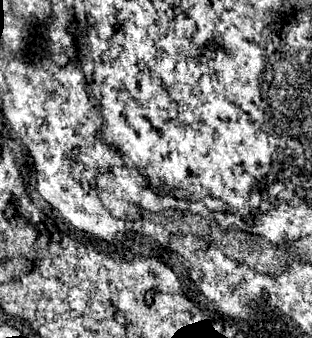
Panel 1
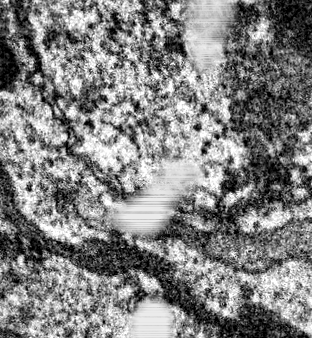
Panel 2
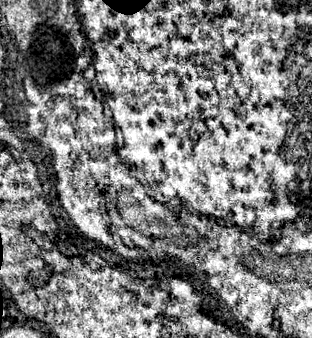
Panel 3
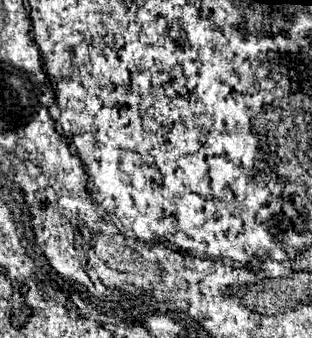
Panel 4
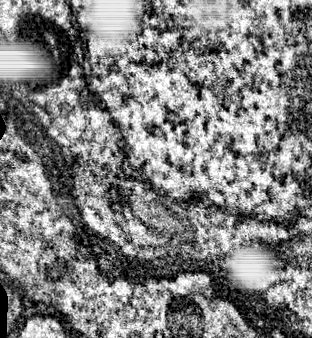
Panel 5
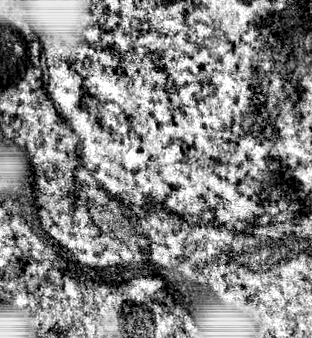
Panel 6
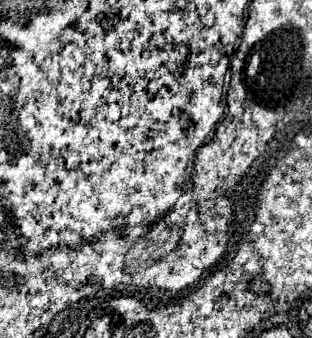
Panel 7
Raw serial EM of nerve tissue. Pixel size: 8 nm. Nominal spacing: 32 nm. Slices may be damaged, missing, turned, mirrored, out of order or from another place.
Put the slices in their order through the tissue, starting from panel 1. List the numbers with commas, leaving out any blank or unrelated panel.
1, 2, 3, 4, 5, 6, 7

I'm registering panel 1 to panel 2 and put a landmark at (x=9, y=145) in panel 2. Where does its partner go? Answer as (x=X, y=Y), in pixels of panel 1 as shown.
(x=41, y=129)

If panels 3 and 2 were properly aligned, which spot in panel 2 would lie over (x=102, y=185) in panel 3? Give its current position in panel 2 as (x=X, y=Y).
(x=60, y=186)

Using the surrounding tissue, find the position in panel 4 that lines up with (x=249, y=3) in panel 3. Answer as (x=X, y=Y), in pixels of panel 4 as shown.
(x=208, y=31)

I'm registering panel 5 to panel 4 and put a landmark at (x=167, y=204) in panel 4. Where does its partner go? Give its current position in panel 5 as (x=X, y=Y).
(x=198, y=159)

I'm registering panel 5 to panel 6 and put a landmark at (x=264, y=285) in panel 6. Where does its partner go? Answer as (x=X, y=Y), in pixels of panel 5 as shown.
(x=311, y=279)

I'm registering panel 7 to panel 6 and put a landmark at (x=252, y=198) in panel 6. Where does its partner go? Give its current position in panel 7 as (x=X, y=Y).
(x=21, y=219)

